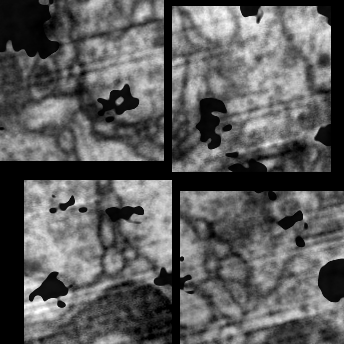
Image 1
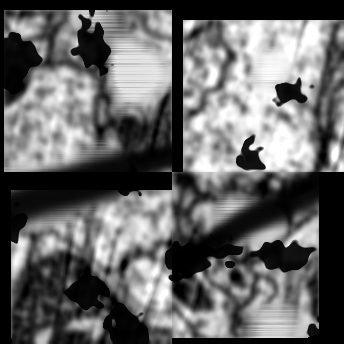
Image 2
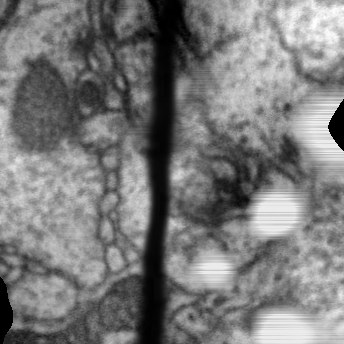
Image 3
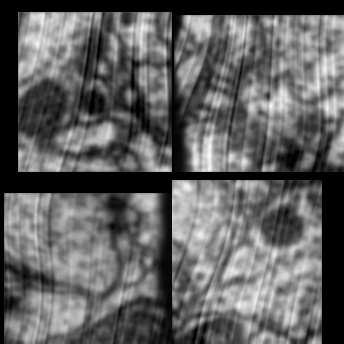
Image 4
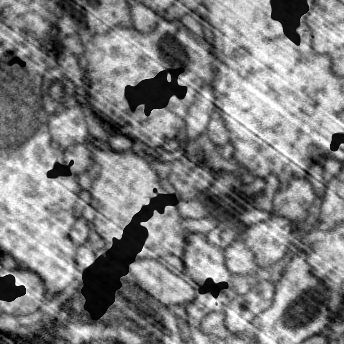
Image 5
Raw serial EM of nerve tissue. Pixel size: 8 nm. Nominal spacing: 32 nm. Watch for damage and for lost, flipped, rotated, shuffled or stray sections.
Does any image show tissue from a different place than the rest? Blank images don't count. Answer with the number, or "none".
none

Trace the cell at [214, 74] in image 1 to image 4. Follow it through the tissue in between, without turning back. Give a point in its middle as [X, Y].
[222, 103]

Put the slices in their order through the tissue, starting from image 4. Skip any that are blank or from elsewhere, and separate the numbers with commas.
4, 1, 3, 2, 5

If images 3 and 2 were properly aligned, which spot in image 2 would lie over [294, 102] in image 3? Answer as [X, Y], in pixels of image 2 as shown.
[208, 141]

